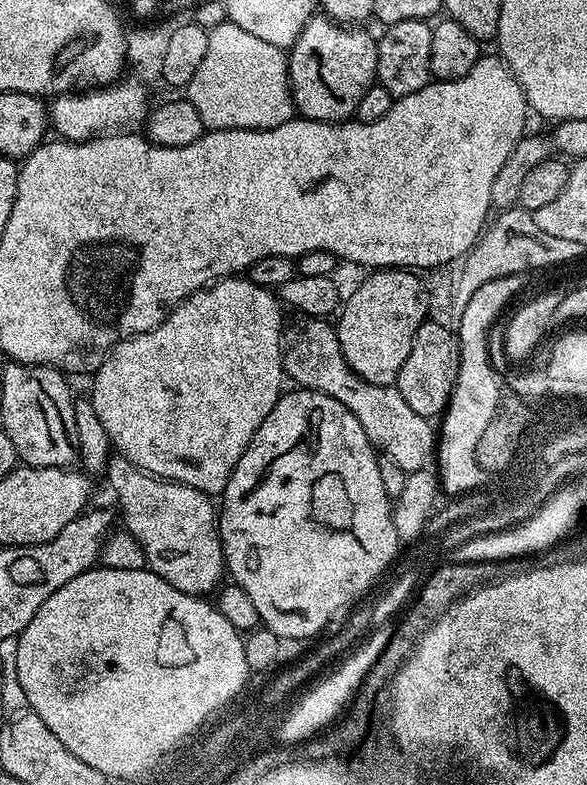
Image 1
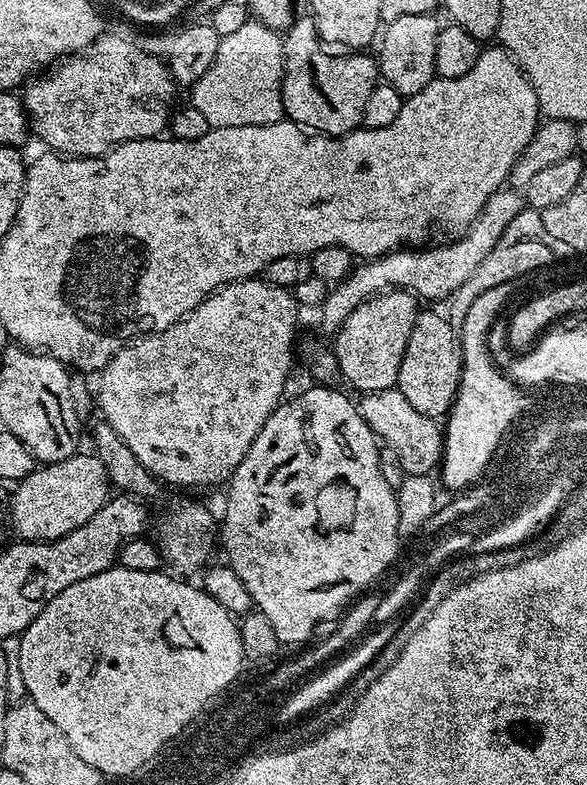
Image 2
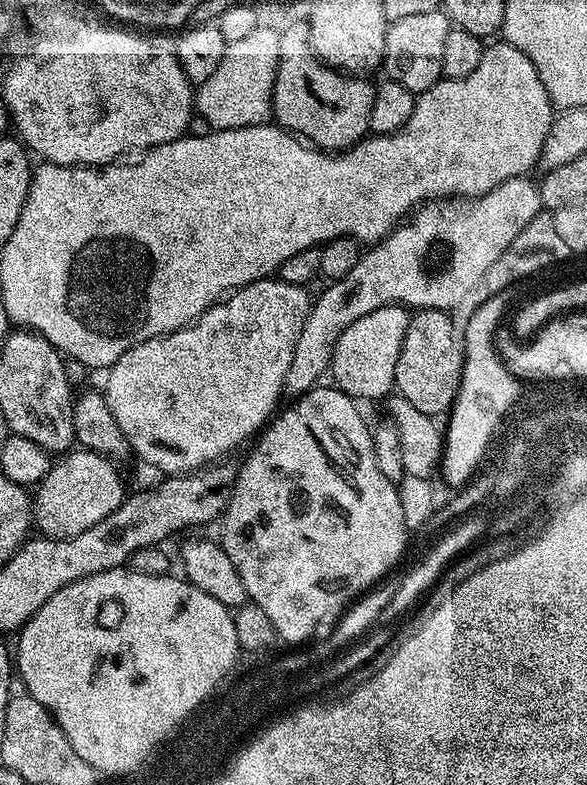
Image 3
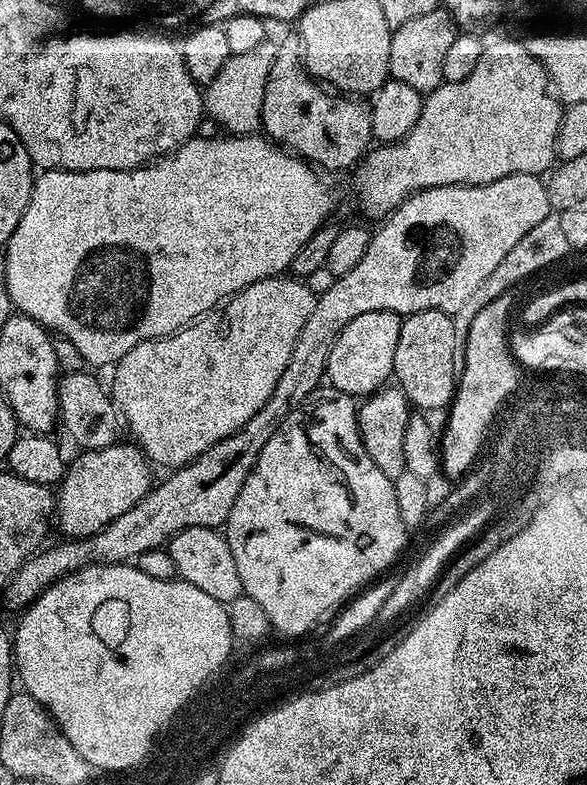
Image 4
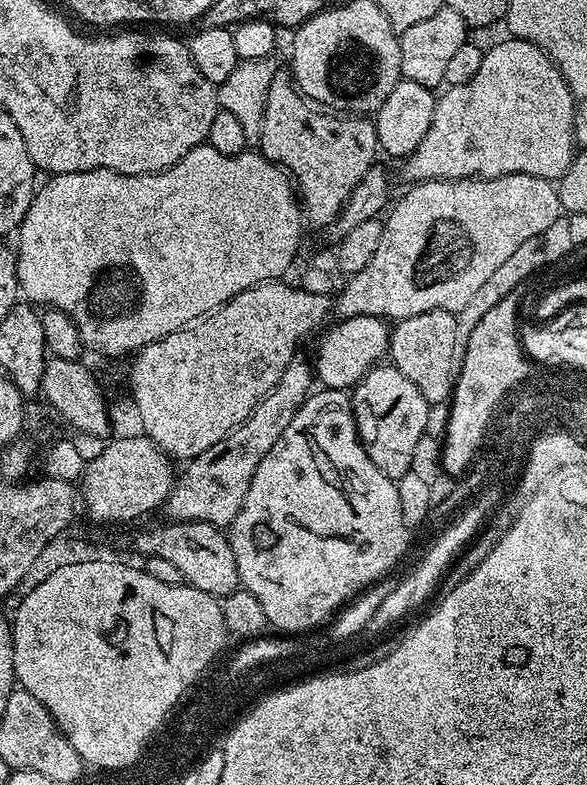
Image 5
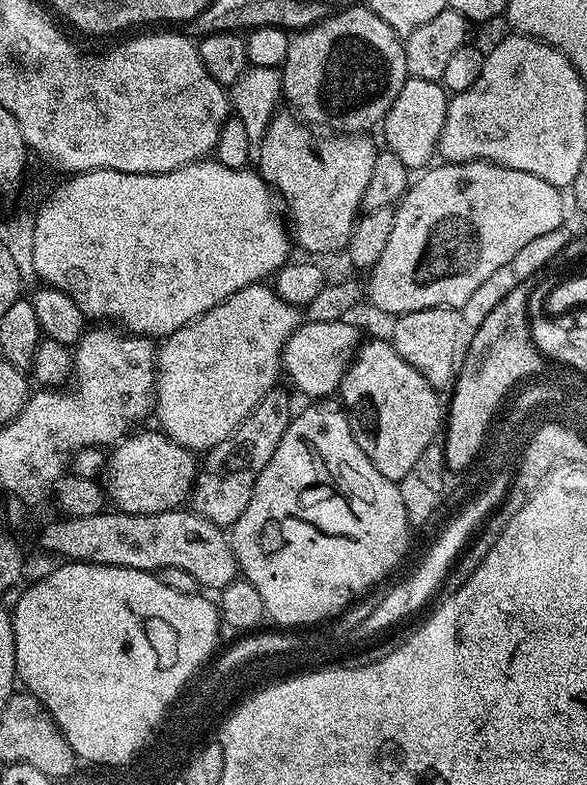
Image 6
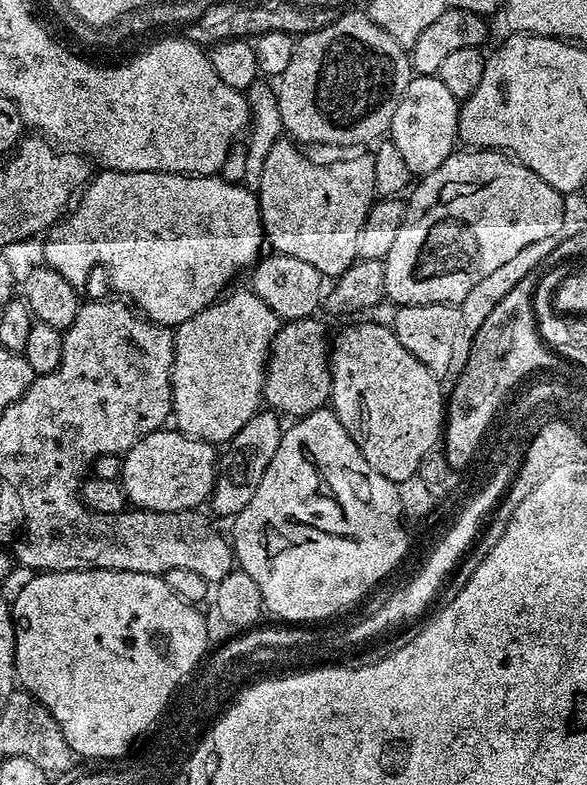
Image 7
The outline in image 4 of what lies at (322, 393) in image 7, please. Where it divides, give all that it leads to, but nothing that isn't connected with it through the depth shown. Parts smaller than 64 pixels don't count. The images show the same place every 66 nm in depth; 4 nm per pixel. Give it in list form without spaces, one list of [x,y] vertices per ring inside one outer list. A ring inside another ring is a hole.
[[[371,312],[354,318],[334,342],[328,359],[327,383],[353,398],[367,398],[381,391],[393,379],[394,349],[398,347],[401,319],[396,312]]]

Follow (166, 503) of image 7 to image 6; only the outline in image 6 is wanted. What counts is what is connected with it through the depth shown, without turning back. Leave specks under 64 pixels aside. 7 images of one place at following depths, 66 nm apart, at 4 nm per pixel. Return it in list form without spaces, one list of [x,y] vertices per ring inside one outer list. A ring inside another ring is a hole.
[[[144,430],[133,431],[119,441],[107,457],[107,499],[117,513],[125,516],[158,516],[179,509],[183,505],[180,503],[183,500],[185,503],[196,487],[197,457],[192,449],[183,448],[159,430],[140,431]]]

